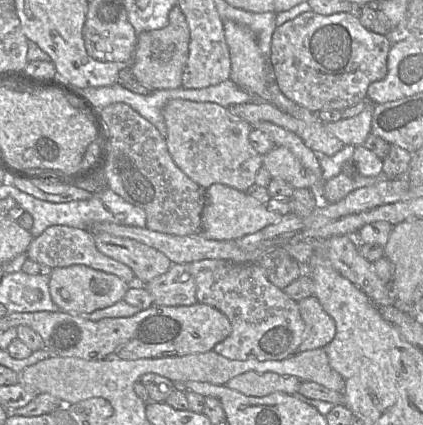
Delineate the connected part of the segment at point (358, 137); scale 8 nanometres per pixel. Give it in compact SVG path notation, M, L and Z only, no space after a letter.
M369 103L363 112L336 122L325 123L325 129L337 137L344 145L361 146L371 134L372 109L374 104Z

